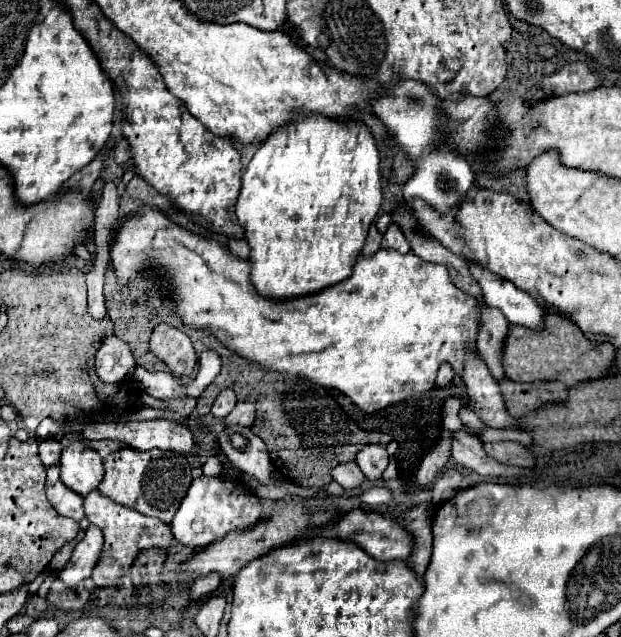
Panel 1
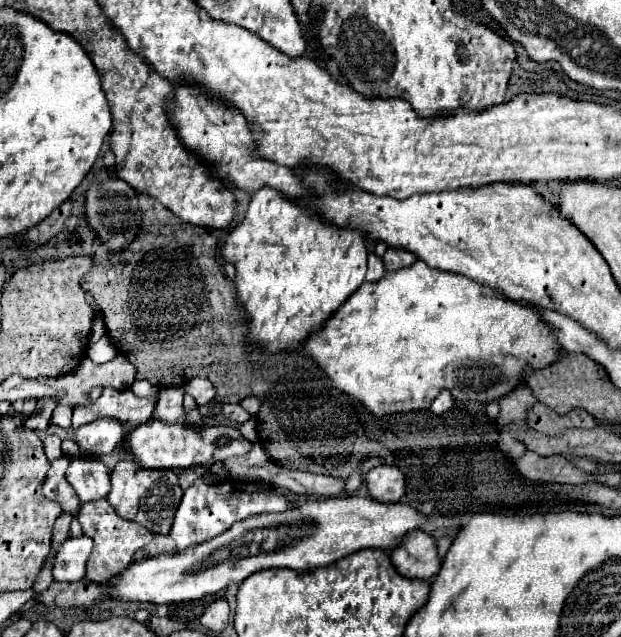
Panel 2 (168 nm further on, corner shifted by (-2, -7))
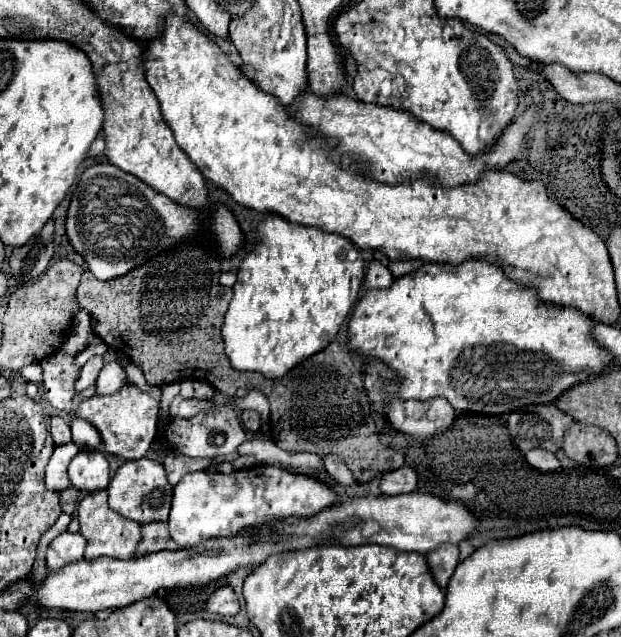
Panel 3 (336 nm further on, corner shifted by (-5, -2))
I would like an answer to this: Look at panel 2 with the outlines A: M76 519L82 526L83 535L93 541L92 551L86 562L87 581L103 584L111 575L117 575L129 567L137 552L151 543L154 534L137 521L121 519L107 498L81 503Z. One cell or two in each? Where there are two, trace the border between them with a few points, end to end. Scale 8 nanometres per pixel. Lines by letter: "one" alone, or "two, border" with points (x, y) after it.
A: one

